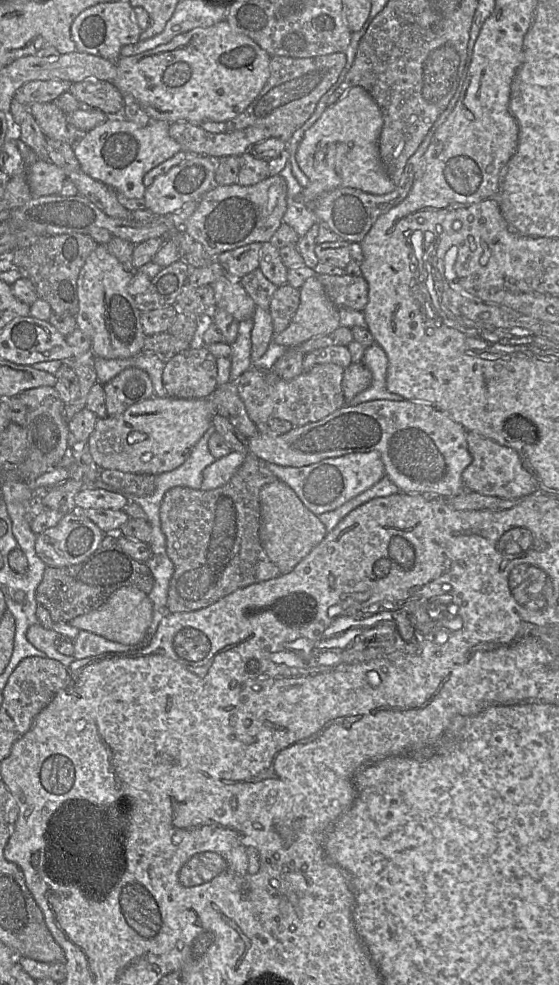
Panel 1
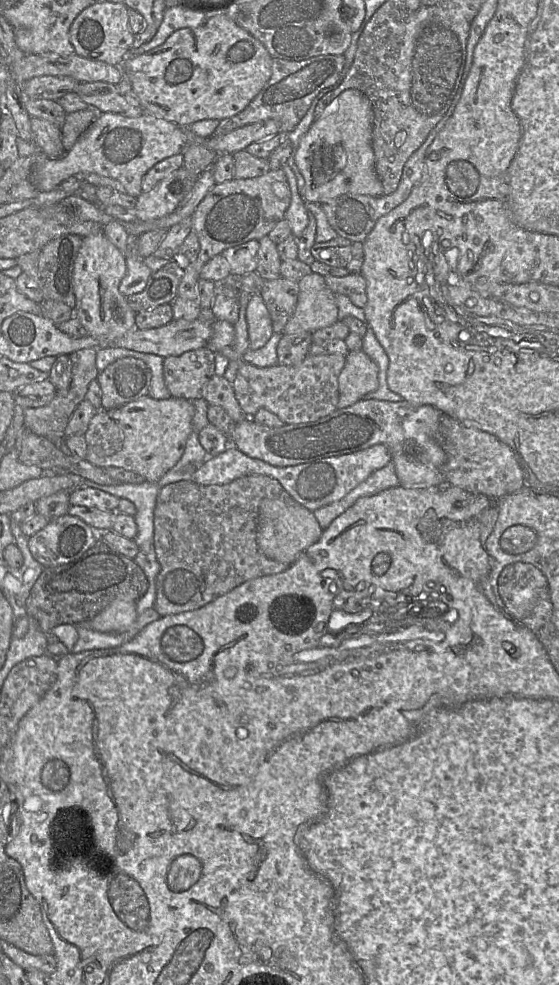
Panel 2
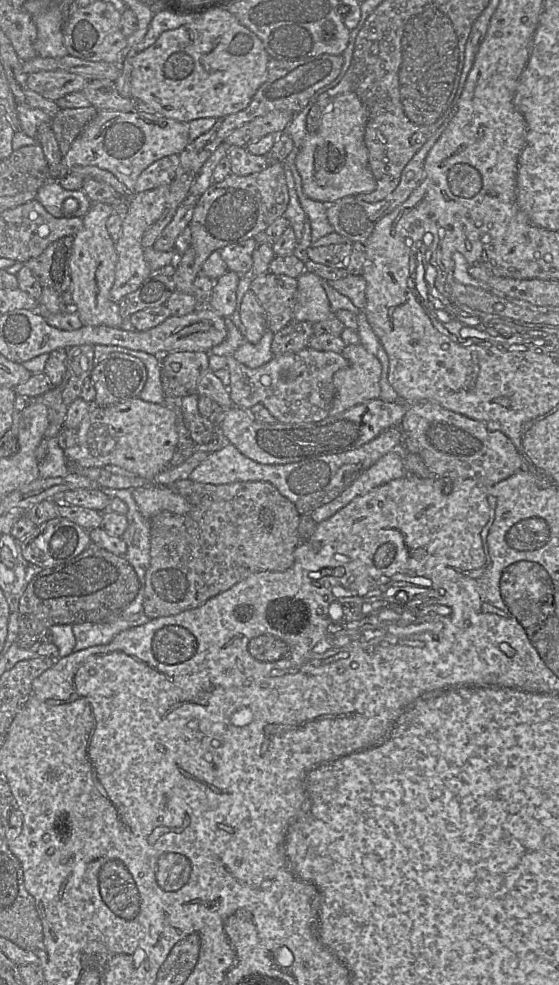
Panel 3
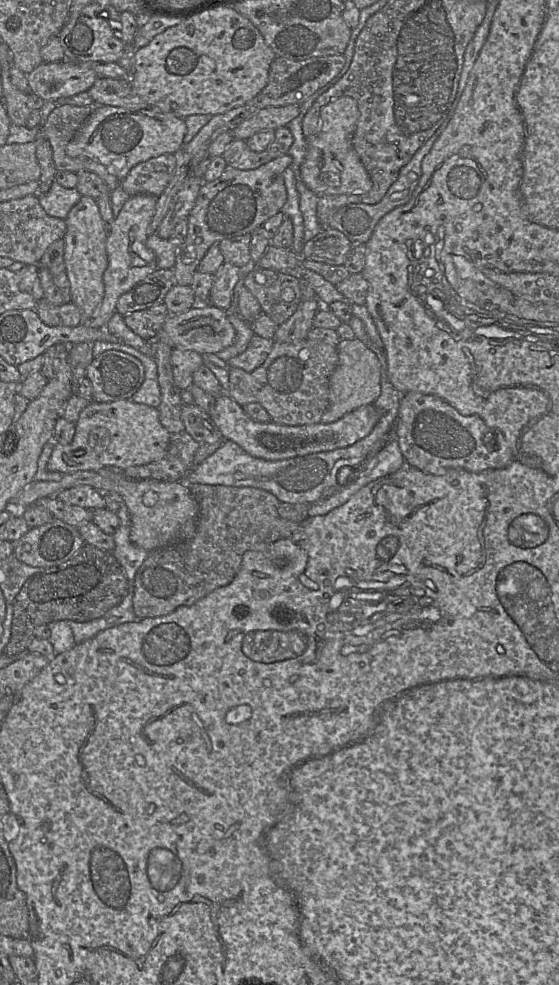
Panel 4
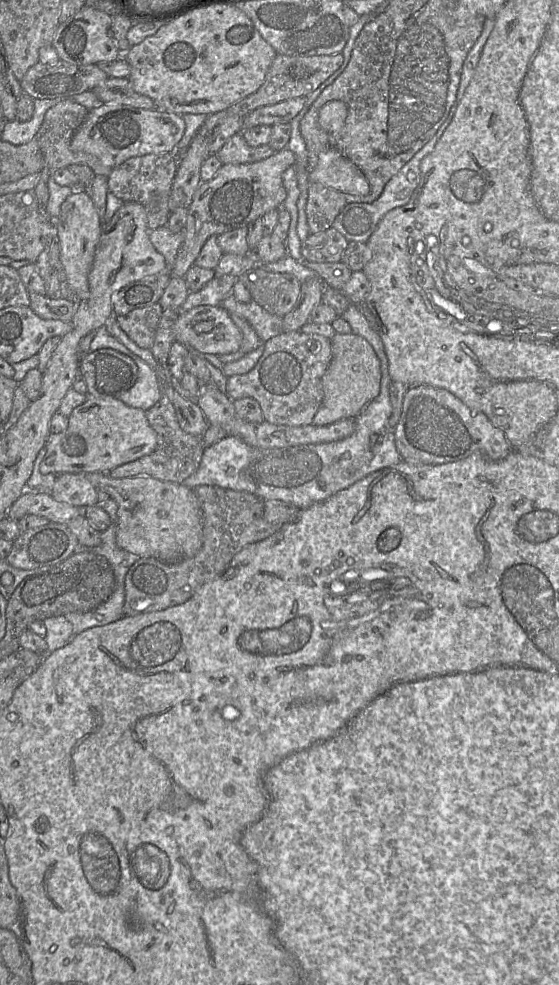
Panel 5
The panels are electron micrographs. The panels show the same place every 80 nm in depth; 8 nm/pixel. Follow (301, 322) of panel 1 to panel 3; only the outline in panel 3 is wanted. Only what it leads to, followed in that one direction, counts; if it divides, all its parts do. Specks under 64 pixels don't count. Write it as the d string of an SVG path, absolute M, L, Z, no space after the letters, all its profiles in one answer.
M305 271L298 278L297 301L294 321L317 323L333 315L329 299L323 287L323 279Z

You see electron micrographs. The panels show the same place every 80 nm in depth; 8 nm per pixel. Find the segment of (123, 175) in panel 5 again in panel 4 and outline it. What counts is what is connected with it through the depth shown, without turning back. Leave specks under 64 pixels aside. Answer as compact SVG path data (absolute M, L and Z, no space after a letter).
M162 154L140 162L120 181L120 187L130 196L149 194L158 198L172 179L175 166L174 154Z

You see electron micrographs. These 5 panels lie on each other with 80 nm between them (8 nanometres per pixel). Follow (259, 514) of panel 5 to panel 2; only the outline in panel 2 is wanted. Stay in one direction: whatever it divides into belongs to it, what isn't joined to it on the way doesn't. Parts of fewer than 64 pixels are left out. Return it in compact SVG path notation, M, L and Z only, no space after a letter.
M260 474L246 475L228 484L201 485L181 480L161 488L154 510L154 547L161 566L154 608L161 616L198 609L247 580L280 573L291 565L267 557L258 545L259 507L265 498L292 497L278 480Z

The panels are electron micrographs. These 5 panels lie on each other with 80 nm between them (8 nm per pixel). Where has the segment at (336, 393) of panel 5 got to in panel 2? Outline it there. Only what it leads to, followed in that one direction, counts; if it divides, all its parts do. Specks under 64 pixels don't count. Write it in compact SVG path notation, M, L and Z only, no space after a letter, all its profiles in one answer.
M363 350L349 351L338 377L338 409L349 407L379 386L378 365Z

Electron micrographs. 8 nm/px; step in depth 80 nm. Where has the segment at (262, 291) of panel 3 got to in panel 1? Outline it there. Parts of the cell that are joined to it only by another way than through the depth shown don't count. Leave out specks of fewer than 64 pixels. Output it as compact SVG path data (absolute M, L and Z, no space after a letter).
M290 284L279 286L270 302L274 334L285 330L300 304L300 290Z

